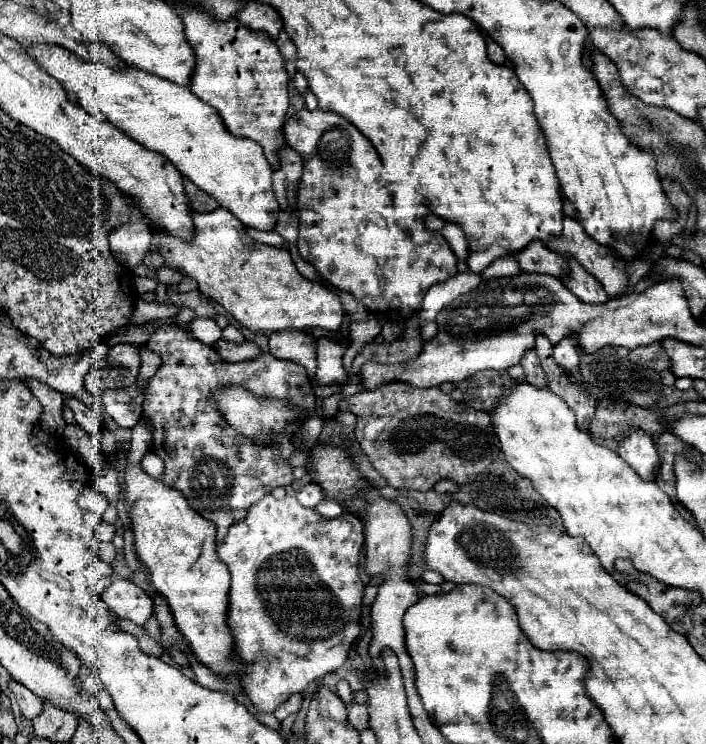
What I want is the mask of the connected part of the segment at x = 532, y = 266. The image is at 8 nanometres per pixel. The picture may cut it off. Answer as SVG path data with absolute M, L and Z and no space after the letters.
M542 242L528 244L520 254L516 254L516 260L518 260L522 272L550 274L556 278L564 278L570 274L568 260L564 260L556 252L548 250Z

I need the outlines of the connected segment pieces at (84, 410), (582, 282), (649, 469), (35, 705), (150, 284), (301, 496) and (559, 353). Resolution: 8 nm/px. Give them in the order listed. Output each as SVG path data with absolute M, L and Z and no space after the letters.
M66 398L66 406L72 408L78 426L82 426L88 432L88 436L94 436L94 432L98 432L104 426L104 414L90 410L90 406L78 402L76 398Z
M570 262L572 266L572 278L568 278L568 290L578 296L586 304L604 304L608 302L608 294L604 294L604 288L596 278L592 278L584 268L576 266L576 262Z
M636 430L622 440L620 456L640 474L640 478L656 480L660 470L660 456L654 440L644 430Z
M10 680L10 690L16 694L20 712L24 714L24 718L34 720L36 716L42 714L42 702L40 702L40 698L36 698L36 694L32 694L30 690L24 690L24 686L20 686L18 682L12 682L12 680Z
M134 276L134 286L136 286L136 292L138 292L138 294L144 294L144 292L150 292L150 290L156 290L158 282L152 280L152 278Z
M312 482L312 484L306 484L306 486L296 494L296 498L300 500L302 506L306 506L306 508L316 508L316 504L324 498L324 494L322 494L320 486Z
M566 338L564 342L560 342L556 348L554 348L554 360L558 366L564 366L564 368L576 368L580 364L580 346L576 346L576 340L574 338Z

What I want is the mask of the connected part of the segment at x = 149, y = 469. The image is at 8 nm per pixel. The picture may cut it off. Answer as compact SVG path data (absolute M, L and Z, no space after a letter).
M150 450L148 456L142 458L142 470L144 470L148 476L152 476L152 478L160 478L162 472L164 472L164 462L162 462L162 458L160 458L156 452Z

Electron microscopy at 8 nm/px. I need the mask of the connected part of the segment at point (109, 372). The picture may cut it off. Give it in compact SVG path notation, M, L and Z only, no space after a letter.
M118 344L100 358L86 374L84 386L94 396L102 396L108 388L124 388L136 380L140 370L140 348L132 344Z

